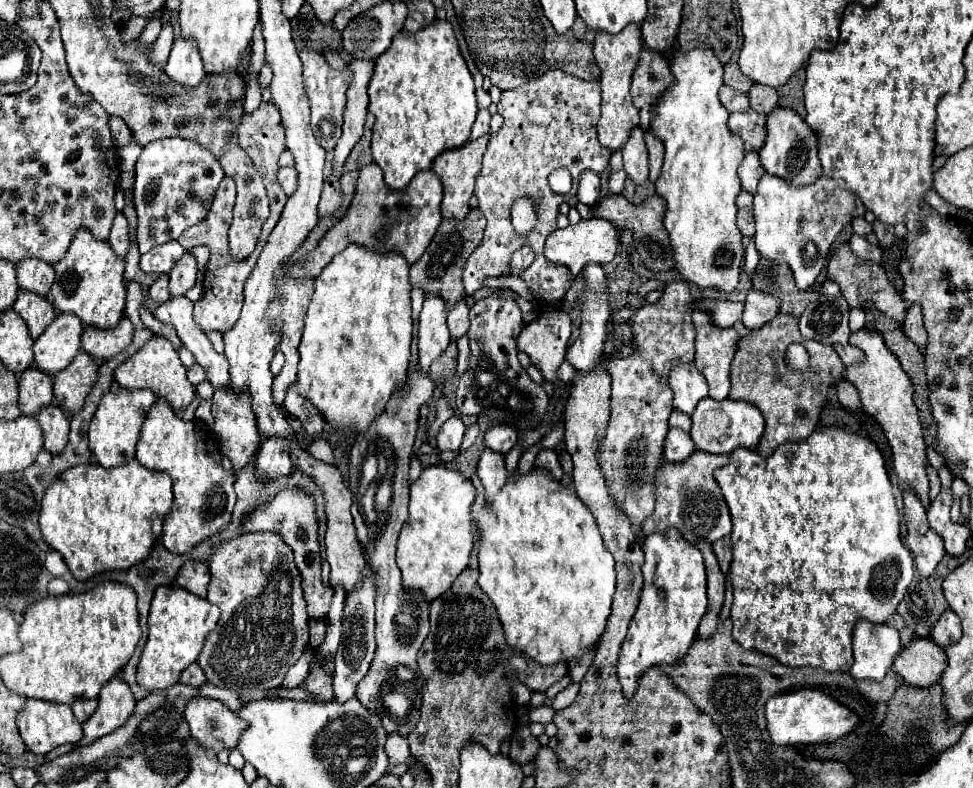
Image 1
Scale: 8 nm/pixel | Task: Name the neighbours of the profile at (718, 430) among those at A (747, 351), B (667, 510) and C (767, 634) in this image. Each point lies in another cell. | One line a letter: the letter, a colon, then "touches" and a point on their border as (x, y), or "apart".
A: touches (760, 413)
B: touches (712, 453)
C: touches (744, 447)

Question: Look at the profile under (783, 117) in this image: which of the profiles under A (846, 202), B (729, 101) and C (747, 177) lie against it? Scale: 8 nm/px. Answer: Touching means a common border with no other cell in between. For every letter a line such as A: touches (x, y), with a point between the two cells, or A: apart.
A: touches (791, 182)
B: apart
C: touches (760, 161)

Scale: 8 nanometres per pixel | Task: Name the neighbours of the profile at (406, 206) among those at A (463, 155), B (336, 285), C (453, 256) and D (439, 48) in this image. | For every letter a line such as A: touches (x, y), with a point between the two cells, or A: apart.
A: touches (442, 189)
B: touches (366, 247)
C: touches (428, 244)
D: touches (394, 188)

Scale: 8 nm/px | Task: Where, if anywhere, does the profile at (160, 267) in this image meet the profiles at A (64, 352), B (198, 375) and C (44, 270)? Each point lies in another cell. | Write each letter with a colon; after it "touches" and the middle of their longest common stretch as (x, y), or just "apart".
A: apart
B: apart
C: apart

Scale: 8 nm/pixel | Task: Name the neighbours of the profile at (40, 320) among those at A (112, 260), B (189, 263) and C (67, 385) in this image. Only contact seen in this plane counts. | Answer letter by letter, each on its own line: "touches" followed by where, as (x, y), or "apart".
A: touches (52, 303)
B: apart
C: apart

